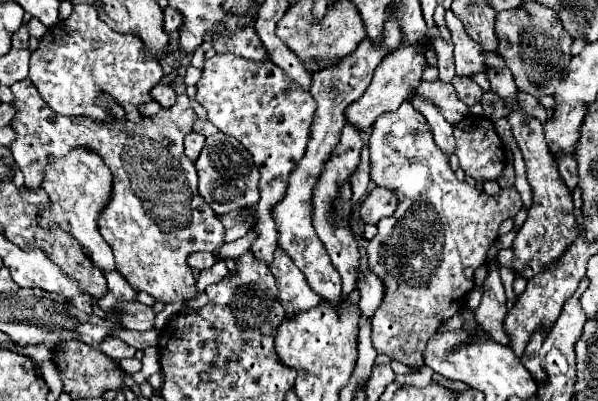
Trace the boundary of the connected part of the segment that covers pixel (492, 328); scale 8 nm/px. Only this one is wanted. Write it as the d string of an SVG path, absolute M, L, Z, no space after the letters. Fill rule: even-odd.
M494 257L492 261L488 261L488 277L482 285L484 293L482 293L482 303L478 305L476 313L476 321L480 323L480 327L498 343L508 345L508 337L504 333L504 317L506 317L506 295L504 295L504 287L500 281L500 263L498 257Z

